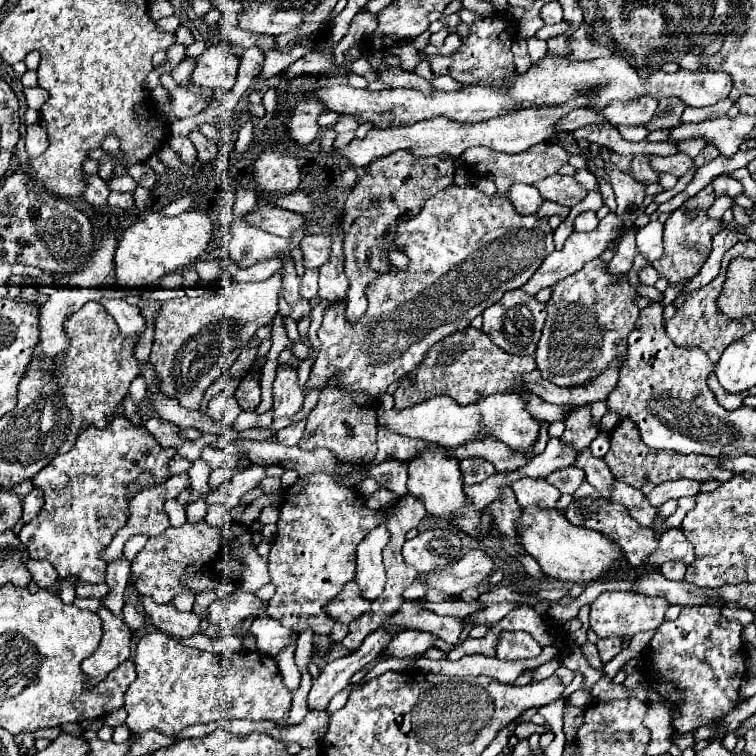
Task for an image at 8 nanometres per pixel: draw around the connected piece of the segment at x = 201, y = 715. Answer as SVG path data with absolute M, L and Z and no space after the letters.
M153 632L139 640L135 648L135 672L137 678L129 686L125 694L125 708L129 712L127 726L133 734L157 730L161 734L177 734L185 726L215 722L219 718L247 718L247 720L281 720L287 716L291 708L291 692L285 688L279 668L273 658L267 658L259 652L235 652L229 656L201 652L195 648L185 648L177 642L177 638Z

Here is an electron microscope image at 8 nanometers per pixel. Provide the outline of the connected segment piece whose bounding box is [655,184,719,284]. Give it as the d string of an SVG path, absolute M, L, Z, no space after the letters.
M709 184L683 206L683 208L691 208L691 206L701 208L699 216L695 220L687 220L685 214L683 214L683 208L679 208L665 222L665 254L661 256L661 260L655 262L655 270L659 272L661 278L667 278L669 284L677 284L677 282L681 282L685 278L695 276L701 270L701 266L705 264L705 260L709 258L709 254L711 254L711 240L719 232L719 220L711 220L707 216L707 208L713 202L715 202L715 192L713 192L713 186Z

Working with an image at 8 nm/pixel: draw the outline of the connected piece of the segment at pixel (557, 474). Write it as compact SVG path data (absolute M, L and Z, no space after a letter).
M567 466L563 470L555 470L553 474L549 474L547 482L553 484L561 494L573 494L585 482L585 478L583 478L583 470L575 466Z

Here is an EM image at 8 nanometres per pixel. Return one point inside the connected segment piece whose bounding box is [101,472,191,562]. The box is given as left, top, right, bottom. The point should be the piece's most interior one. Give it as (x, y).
(147, 516)

